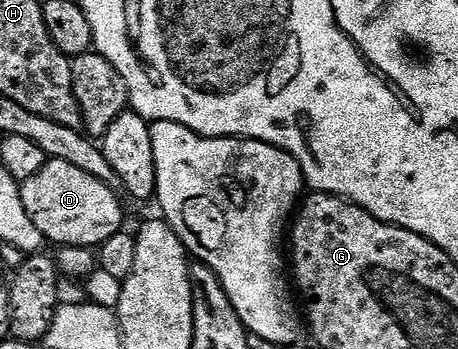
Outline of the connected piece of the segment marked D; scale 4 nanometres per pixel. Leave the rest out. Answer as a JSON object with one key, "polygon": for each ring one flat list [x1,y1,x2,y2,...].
{"polygon":[[50,159,21,188,24,209,32,217,32,225,40,229,43,240,51,239,62,247,97,249,112,233,123,230,122,203,114,196,115,188,84,173,84,169,76,169,76,165,68,165,68,161]]}

